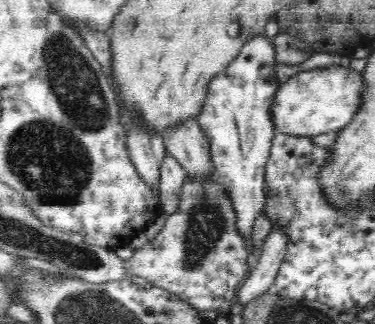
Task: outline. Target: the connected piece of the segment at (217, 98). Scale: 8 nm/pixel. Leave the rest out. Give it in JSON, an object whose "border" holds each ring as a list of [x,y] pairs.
{"border":[[[256,35],[241,48],[238,58],[232,60],[226,70],[216,74],[216,78],[206,86],[208,96],[202,101],[196,119],[209,142],[209,156],[212,157],[217,180],[227,188],[238,211],[238,228],[247,234],[246,249],[249,253],[252,250],[252,225],[267,199],[264,173],[277,133],[271,106],[281,83],[274,74],[276,49],[269,38]]]}

